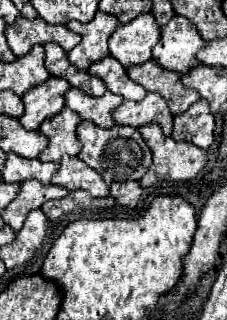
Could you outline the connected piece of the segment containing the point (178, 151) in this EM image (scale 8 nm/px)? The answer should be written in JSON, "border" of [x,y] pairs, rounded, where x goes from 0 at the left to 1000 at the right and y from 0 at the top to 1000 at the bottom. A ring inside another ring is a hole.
{"border":[[[643,388],[608,400],[634,444],[670,469],[670,525],[617,563],[626,581],[661,581],[687,563],[837,563],[907,519],[907,469],[881,469],[846,444],[784,444],[758,425],[722,425],[696,388]]]}

